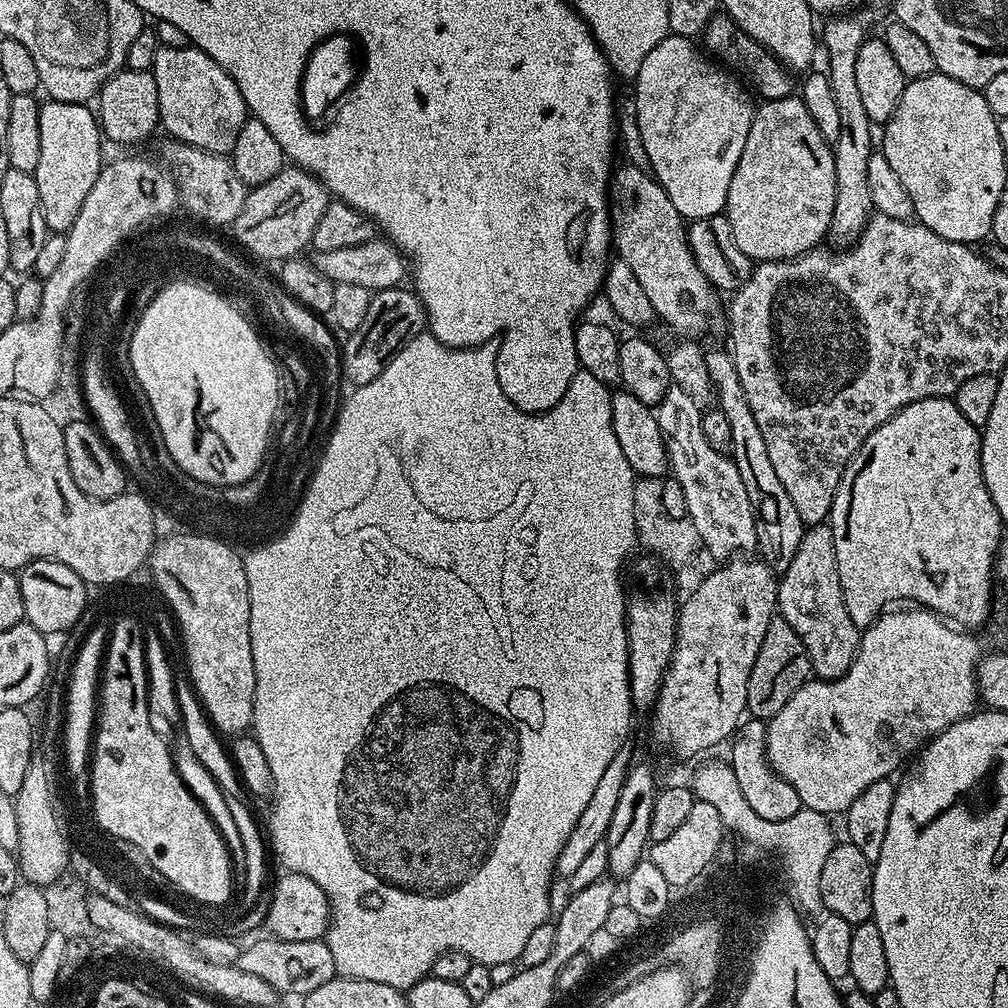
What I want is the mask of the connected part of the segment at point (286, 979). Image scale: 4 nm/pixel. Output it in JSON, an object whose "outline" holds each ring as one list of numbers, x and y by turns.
{"outline":[[263,938,256,940,249,948,245,947,240,954,239,967,246,974,254,974,262,978,262,982,270,982,278,994,289,992,296,998,302,998,310,990,318,990,322,982,335,980,338,973,334,966,334,954,330,954,330,946,323,939,306,942,286,942]]}

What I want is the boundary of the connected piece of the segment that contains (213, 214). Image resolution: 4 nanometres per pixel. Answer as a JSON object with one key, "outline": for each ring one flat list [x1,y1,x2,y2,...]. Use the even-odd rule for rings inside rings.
{"outline":[[180,144,176,152,174,179,178,185,178,200,192,216,197,216,204,224,224,224,230,226,238,218,249,189,238,178,231,159,218,152,207,152]]}

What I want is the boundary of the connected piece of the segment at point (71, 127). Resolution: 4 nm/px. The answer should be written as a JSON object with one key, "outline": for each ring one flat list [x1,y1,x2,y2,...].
{"outline":[[48,100,40,105,38,131,42,134,42,151,34,175,38,182,38,195,42,198,42,214,46,217,49,233,67,234,70,226,74,226,74,218,78,218,78,210,82,210,82,202,86,202,86,194,90,194,94,182,98,182,102,167,102,129,95,111,88,104]]}

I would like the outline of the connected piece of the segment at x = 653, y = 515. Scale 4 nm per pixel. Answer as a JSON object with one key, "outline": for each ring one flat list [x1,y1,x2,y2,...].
{"outline":[[639,477,634,488,634,516,635,530,639,545,647,551,655,553,667,565,670,565,671,573,677,587,685,593,690,593,701,585,706,575,705,568,696,564,698,550,701,547,700,535,692,521,687,517,682,519,670,518,665,514,662,506,662,486,664,480,661,477]]}

